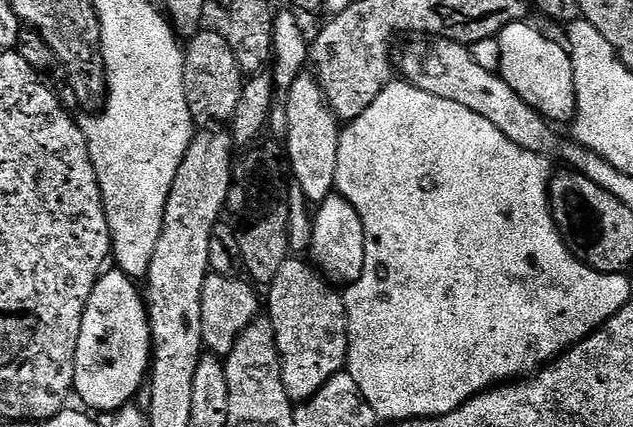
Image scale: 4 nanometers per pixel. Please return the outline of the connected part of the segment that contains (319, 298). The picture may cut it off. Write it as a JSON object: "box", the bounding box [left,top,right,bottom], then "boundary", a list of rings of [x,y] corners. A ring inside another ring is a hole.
{"box":[268,257,348,404],"boundary":[[[289,257],[281,264],[280,271],[270,282],[268,293],[268,319],[273,323],[278,353],[282,361],[284,387],[290,401],[303,404],[322,389],[328,379],[343,372],[347,361],[348,343],[347,313],[345,298],[324,277],[323,274],[302,257]]]}

